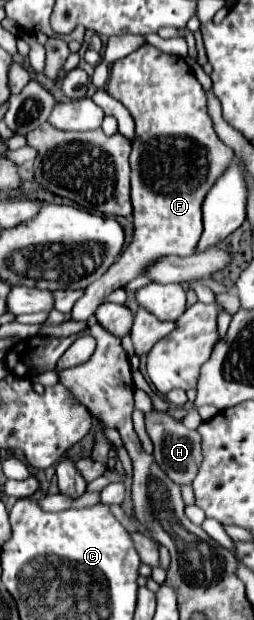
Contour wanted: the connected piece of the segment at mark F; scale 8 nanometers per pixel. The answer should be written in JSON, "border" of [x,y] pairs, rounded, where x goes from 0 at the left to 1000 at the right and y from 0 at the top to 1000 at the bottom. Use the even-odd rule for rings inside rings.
{"border":[[[575,69],[551,79],[535,79],[528,85],[512,85],[504,92],[465,95],[441,105],[425,150],[441,156],[457,156],[512,179],[512,185],[535,195],[535,224],[520,227],[520,250],[512,250],[528,385],[480,405],[480,415],[441,427],[441,434],[417,437],[417,447],[346,460],[331,466],[331,476],[299,485],[276,508],[291,518],[323,518],[323,521],[339,521],[378,505],[378,498],[402,492],[402,485],[449,466],[465,466],[488,456],[543,447],[543,440],[559,440],[567,427],[606,421],[606,415],[764,411],[772,408],[780,389],[795,379],[795,340],[787,340],[795,318],[811,315],[811,305],[827,298],[843,298],[843,285],[858,285],[858,279],[874,279],[874,273],[890,273],[890,260],[906,260],[906,253],[921,253],[921,244],[906,237],[890,237],[843,215],[835,192],[827,192],[819,173],[811,173],[811,150],[717,92],[638,85],[630,79]]]}

